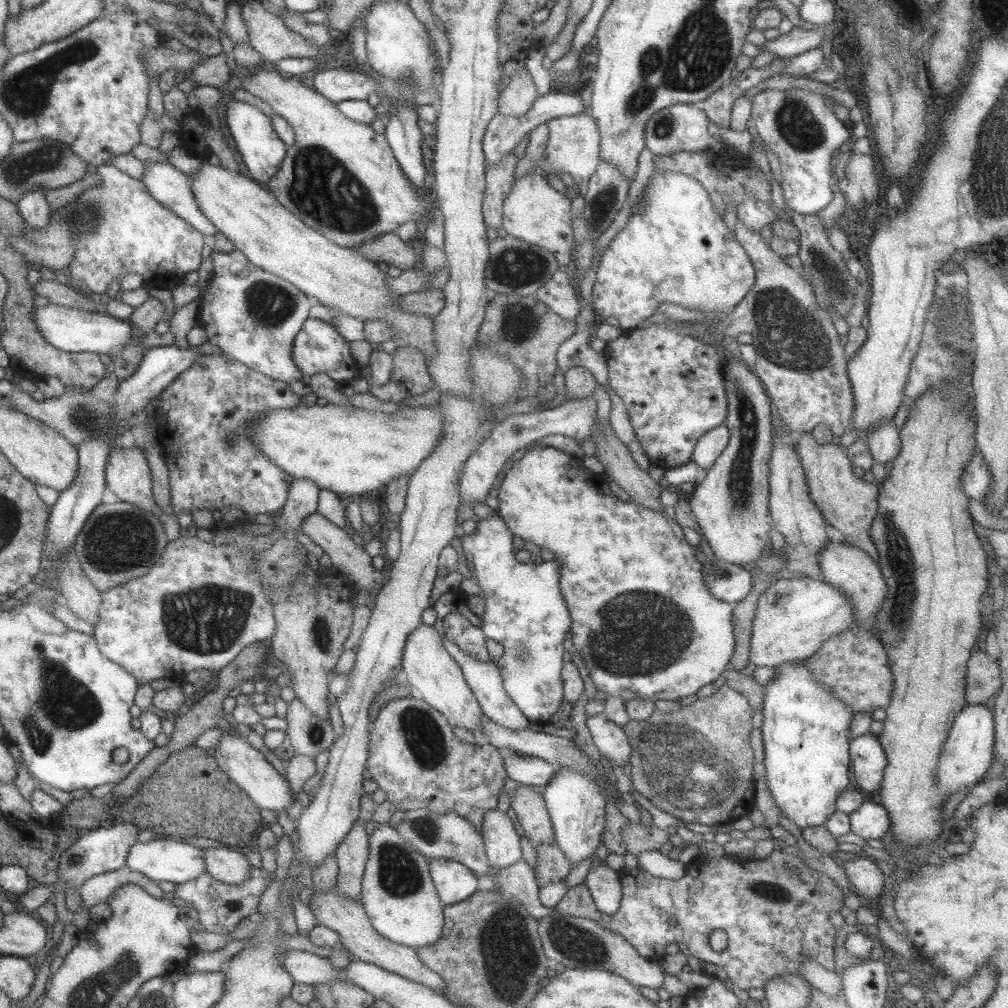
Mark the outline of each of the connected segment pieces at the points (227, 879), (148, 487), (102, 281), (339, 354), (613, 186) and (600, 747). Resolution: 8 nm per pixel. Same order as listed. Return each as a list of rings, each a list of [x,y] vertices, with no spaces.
[[[199,848],[203,851],[205,872],[225,884],[241,884],[249,876],[249,862],[238,849]]]
[[[121,447],[108,454],[104,470],[106,488],[123,501],[145,511],[157,508],[152,497],[152,477],[143,451]]]
[[[98,165],[95,172],[99,182],[87,187],[77,197],[80,206],[86,206],[94,212],[98,224],[93,233],[78,233],[74,248],[73,260],[67,266],[71,278],[77,282],[78,290],[92,290],[97,294],[105,293],[107,285],[118,277],[119,280],[129,273],[143,277],[143,287],[166,288],[171,290],[179,285],[184,275],[197,271],[201,264],[203,235],[186,224],[169,208],[157,203],[145,189],[145,185],[136,178],[127,176],[115,165]]]
[[[305,318],[299,332],[294,337],[291,359],[301,371],[302,380],[313,373],[323,372],[335,382],[351,380],[362,372],[360,365],[350,354],[349,341],[345,341],[334,326],[316,318]]]
[[[602,161],[599,163],[582,191],[582,214],[591,233],[604,233],[623,206],[628,188],[629,180],[613,164]]]
[[[603,714],[587,718],[586,725],[601,757],[620,767],[630,760],[631,748],[621,727],[606,720]]]

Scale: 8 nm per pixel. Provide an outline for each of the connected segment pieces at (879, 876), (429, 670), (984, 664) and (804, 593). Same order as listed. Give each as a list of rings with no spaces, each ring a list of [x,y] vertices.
[[[863,853],[853,859],[839,863],[843,867],[851,888],[869,902],[878,902],[883,886],[883,867]]]
[[[421,623],[413,632],[409,632],[401,654],[401,670],[401,675],[413,689],[416,698],[442,715],[452,728],[465,728],[473,732],[480,741],[483,740],[481,708],[467,687],[459,665],[445,652],[441,637],[433,626]]]
[[[972,652],[965,667],[965,693],[967,705],[983,703],[1001,689],[998,660],[985,652]]]
[[[777,578],[757,599],[749,660],[755,666],[777,666],[811,656],[827,639],[855,626],[853,606],[845,592],[821,579]]]

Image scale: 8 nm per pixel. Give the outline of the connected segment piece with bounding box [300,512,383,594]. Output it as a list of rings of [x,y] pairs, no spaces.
[[[317,512],[305,516],[300,525],[300,530],[305,536],[308,536],[317,546],[321,547],[323,553],[330,558],[332,566],[343,572],[347,580],[351,580],[354,591],[369,590],[372,594],[383,586],[383,575],[381,571],[371,565],[371,557],[365,553],[360,542],[347,534],[347,528],[339,528],[332,522],[329,522],[324,516]]]

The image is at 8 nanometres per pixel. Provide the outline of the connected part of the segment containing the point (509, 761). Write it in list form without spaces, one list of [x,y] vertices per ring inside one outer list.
[[[502,752],[503,768],[507,777],[526,786],[545,786],[553,778],[555,766],[535,756],[511,755]]]

